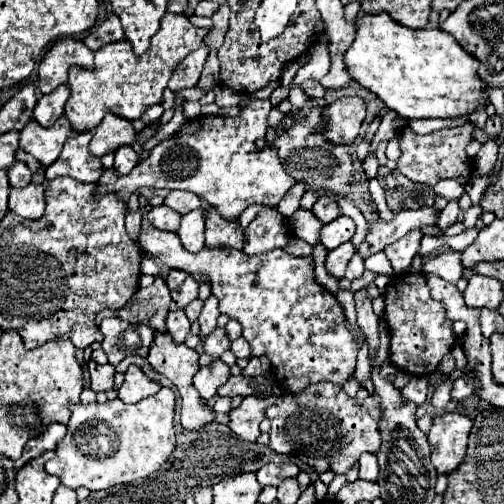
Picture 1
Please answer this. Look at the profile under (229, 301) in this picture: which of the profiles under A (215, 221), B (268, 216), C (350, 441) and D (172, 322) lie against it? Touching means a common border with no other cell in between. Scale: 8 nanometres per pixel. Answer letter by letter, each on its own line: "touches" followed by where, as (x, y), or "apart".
A: touches (223, 246)
B: touches (261, 253)
C: touches (316, 383)
D: apart

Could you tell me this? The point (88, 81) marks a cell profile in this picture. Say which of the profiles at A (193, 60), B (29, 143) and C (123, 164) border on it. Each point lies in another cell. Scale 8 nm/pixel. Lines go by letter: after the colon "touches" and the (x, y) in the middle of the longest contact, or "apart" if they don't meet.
A: touches (180, 61)
B: touches (54, 121)
C: apart

